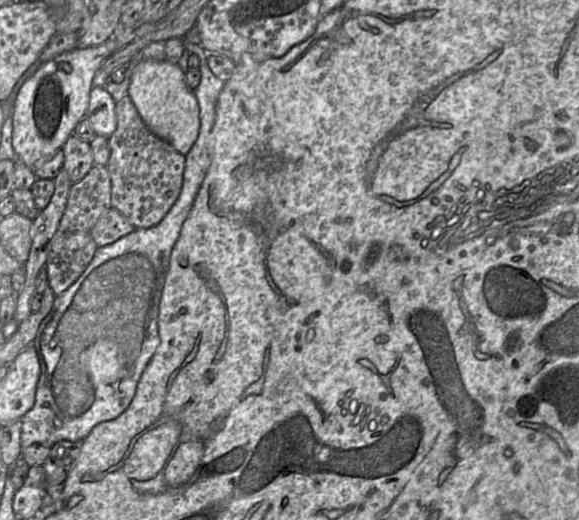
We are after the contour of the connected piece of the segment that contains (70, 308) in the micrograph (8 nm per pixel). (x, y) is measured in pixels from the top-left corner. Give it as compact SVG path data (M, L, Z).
M188 45L188 49L200 60L201 81L193 89L199 104L200 129L197 140L185 155L180 195L157 225L134 229L116 242L98 247L79 278L62 294L55 296L51 311L40 323L31 344L39 359L40 378L34 405L22 417L21 450L32 444L52 447L59 441L86 438L100 423L120 416L130 405L139 380L160 344L159 307L171 252L211 164L209 135L215 121L217 100L225 85L209 68L208 52L194 45Z

